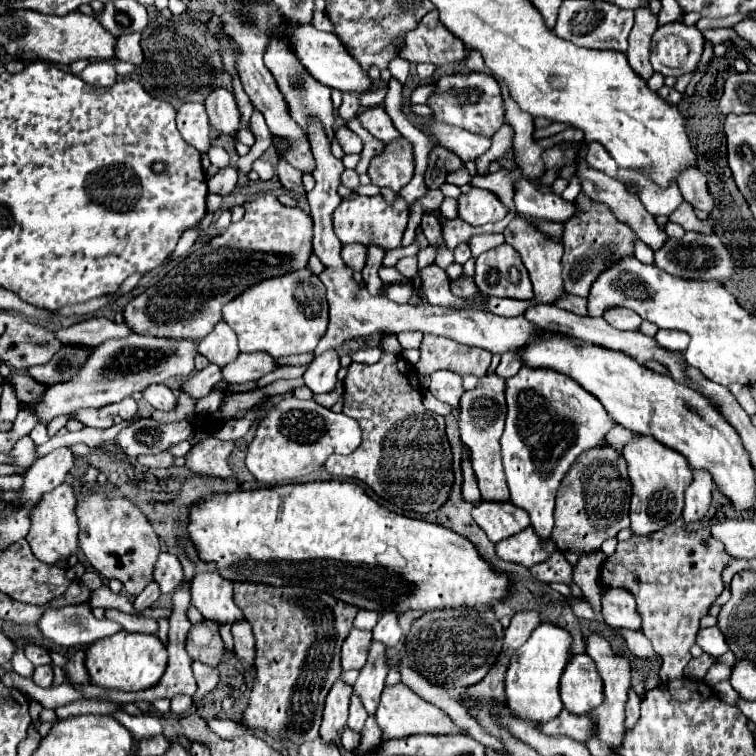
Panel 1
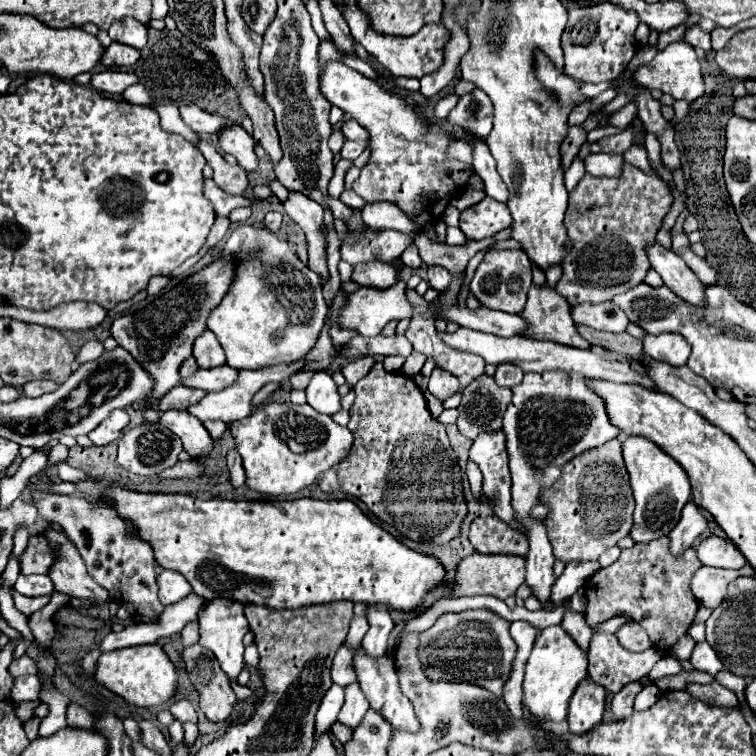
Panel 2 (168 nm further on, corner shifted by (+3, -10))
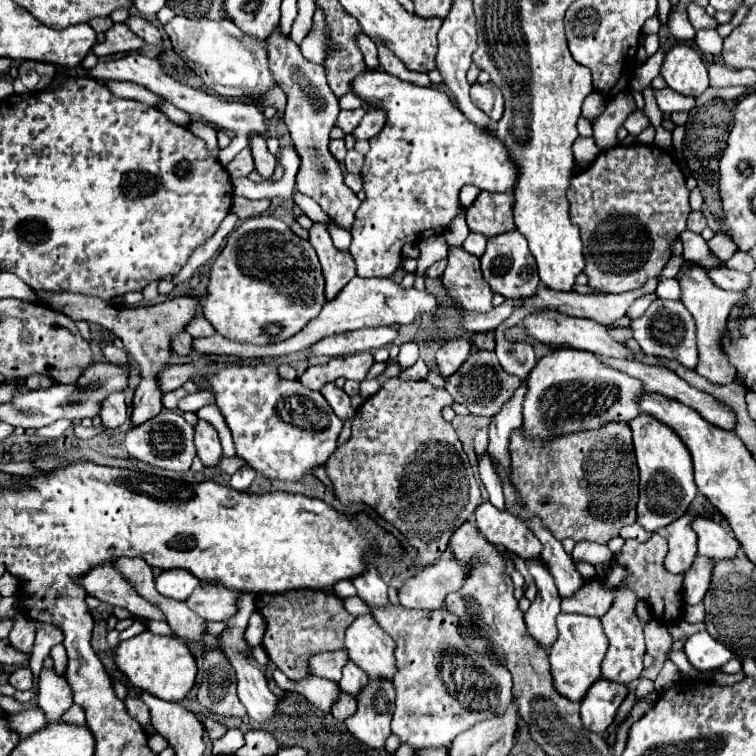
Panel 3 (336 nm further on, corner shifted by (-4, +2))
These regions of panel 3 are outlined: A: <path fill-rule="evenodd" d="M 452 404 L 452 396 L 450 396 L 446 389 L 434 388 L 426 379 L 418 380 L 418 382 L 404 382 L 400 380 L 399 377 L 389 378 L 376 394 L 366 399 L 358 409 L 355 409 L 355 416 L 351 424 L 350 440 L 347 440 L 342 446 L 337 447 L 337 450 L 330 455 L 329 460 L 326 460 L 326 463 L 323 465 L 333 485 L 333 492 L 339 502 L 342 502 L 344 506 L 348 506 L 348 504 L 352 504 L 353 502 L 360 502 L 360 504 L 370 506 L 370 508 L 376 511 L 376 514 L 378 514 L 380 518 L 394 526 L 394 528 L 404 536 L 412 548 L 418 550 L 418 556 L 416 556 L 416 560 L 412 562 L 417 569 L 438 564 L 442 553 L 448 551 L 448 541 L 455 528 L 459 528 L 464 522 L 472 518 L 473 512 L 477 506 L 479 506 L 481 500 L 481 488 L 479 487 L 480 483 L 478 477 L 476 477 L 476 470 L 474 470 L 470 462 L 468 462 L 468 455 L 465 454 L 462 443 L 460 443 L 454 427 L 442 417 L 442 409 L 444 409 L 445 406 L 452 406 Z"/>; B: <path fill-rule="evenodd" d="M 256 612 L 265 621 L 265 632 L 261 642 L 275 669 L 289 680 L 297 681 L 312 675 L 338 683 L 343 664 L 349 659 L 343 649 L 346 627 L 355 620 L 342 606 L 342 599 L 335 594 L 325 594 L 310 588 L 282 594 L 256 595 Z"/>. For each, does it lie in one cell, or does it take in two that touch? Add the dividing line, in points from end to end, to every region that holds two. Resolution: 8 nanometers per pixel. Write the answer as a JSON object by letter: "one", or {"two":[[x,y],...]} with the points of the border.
{"A":"one","B":{"two":[[343,649],[315,653],[308,660],[307,671],[309,674]]}}

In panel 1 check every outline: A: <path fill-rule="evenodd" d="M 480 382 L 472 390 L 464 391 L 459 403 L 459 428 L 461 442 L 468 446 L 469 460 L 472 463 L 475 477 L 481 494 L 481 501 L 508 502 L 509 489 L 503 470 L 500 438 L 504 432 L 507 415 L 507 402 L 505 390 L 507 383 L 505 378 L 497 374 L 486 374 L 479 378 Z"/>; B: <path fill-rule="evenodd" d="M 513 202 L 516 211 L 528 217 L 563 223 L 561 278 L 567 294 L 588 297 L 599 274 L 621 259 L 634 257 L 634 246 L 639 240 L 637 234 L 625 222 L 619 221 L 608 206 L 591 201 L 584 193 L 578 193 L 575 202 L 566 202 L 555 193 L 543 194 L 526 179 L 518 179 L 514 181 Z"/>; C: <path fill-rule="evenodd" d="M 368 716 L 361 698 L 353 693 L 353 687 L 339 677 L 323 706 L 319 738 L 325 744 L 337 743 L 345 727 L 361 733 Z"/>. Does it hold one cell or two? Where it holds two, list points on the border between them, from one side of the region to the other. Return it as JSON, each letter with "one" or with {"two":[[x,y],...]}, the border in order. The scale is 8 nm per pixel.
{"A":"one","B":{"two":[[575,202],[576,211],[566,221],[562,222]]},"C":{"two":[[352,692],[349,697],[347,726]]}}

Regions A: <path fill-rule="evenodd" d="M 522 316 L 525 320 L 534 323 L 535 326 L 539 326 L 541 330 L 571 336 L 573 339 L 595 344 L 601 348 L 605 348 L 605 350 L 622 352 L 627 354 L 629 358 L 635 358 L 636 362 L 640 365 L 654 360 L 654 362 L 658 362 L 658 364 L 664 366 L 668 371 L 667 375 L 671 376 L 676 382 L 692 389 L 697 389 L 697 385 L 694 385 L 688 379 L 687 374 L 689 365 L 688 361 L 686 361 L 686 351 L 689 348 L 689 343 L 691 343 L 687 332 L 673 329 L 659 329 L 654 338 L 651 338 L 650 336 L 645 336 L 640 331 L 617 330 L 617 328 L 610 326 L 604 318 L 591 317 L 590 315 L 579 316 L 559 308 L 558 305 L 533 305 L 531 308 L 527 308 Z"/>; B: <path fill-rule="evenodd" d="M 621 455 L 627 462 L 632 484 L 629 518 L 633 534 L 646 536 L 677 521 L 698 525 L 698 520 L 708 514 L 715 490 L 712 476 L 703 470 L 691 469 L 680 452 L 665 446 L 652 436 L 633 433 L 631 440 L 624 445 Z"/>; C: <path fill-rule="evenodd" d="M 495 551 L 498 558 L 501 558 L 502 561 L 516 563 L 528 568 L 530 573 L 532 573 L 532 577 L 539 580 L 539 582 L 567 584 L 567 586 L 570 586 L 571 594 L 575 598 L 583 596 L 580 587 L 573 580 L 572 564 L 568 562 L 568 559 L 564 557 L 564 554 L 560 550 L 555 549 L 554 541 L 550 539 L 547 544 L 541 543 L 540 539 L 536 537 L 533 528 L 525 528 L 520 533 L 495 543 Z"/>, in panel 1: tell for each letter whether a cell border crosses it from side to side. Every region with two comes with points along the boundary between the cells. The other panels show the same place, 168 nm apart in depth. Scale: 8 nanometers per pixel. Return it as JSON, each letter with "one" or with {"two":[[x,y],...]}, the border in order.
{"A":{"two":[[654,337],[663,347],[685,354]]},"B":{"two":[[693,470],[692,479],[684,491],[684,502],[680,520]]},"C":{"two":[[555,549],[544,561],[535,563],[528,568]]}}

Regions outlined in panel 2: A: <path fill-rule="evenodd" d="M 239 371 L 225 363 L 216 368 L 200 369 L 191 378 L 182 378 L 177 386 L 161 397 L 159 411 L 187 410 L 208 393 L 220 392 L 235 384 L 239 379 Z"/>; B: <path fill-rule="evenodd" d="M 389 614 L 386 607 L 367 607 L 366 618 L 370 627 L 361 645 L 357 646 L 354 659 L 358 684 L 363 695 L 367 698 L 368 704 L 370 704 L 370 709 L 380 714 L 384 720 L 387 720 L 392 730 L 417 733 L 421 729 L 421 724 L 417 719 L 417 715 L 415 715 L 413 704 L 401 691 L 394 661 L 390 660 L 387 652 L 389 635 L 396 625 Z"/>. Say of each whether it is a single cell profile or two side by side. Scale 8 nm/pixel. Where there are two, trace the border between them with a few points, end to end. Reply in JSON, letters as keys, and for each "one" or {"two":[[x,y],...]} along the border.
{"A":{"two":[[179,383],[199,387],[208,392]]},"B":{"two":[[361,645],[360,647],[363,652],[373,658],[387,655]]}}

